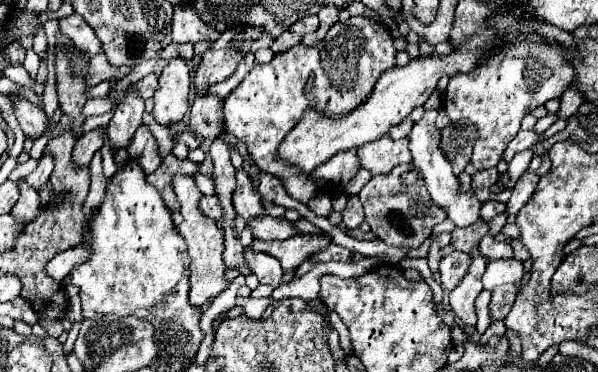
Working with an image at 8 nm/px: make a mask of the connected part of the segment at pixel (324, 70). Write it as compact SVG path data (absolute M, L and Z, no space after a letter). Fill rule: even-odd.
M363 17L337 22L318 47L296 45L286 53L274 55L270 63L256 63L224 101L226 131L246 143L248 155L260 171L278 177L284 183L286 193L306 205L308 199L314 199L322 189L308 173L302 173L298 167L280 159L278 145L300 121L306 109L318 109L330 119L338 119L360 107L360 103L372 93L380 75L396 67L394 55L396 49L392 45L392 35L384 25L374 25L373 21ZM310 77L314 79L314 85L310 93L306 93Z

